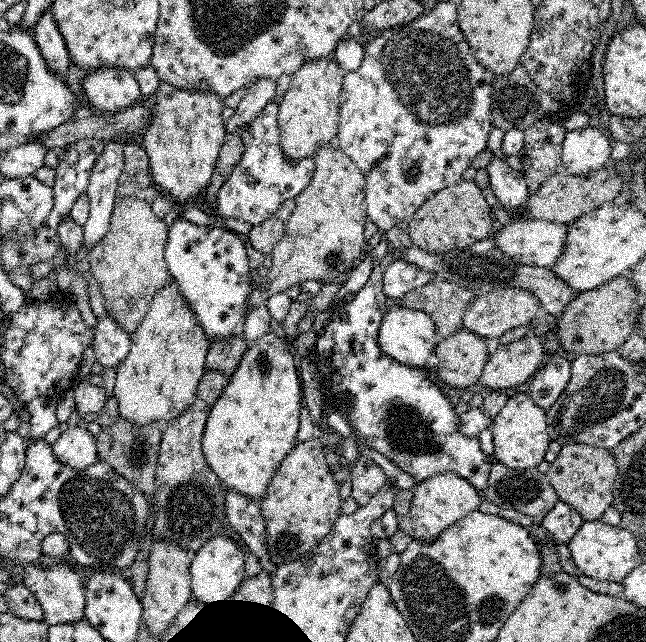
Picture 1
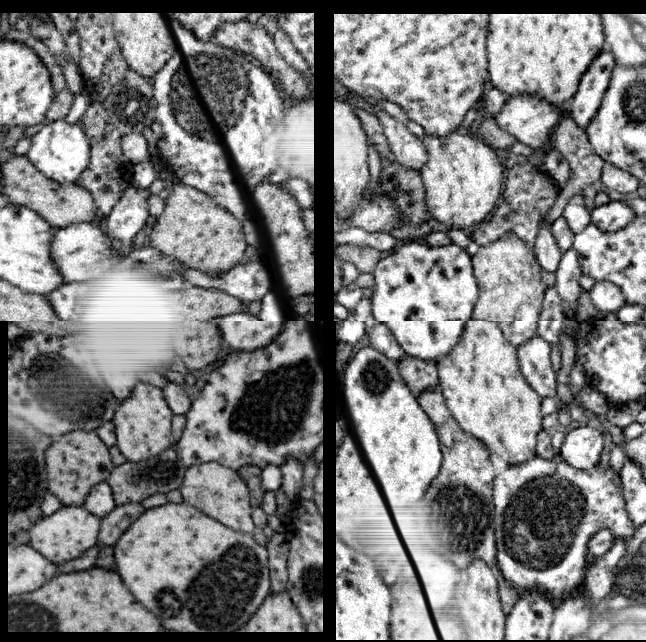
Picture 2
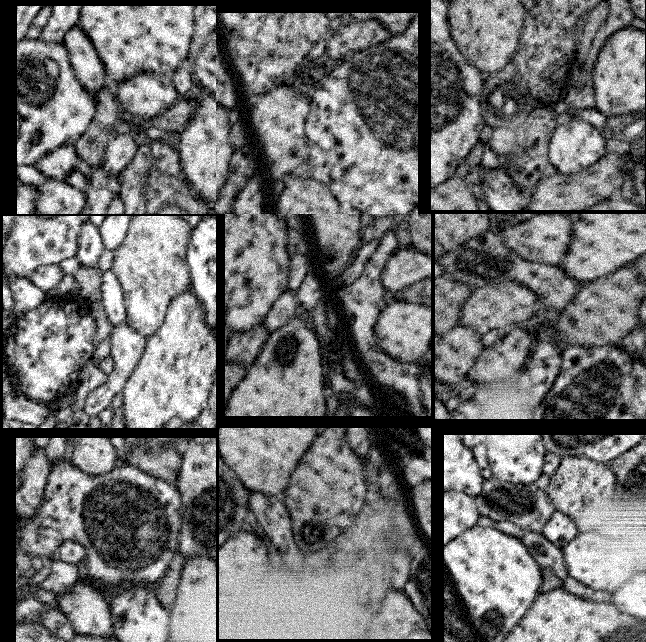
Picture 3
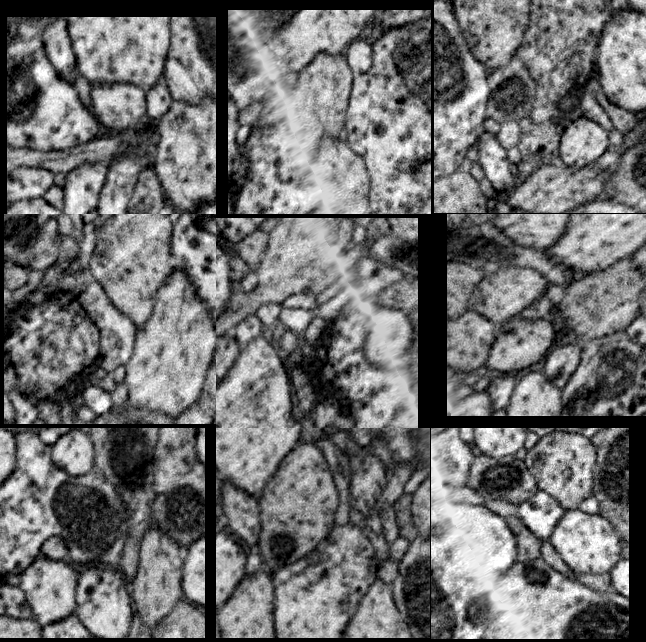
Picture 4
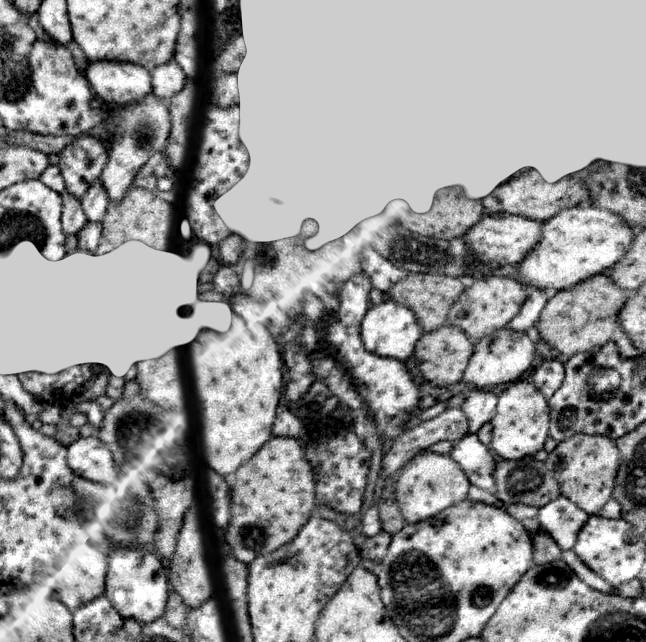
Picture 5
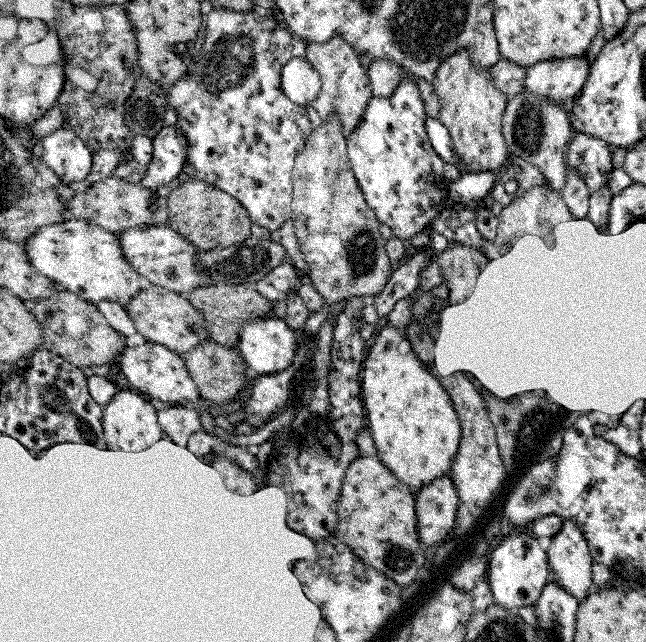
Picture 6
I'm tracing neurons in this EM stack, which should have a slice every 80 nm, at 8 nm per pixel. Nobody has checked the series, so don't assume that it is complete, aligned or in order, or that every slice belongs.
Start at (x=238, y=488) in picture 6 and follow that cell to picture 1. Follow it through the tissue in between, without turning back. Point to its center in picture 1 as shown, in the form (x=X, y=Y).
(x=437, y=503)

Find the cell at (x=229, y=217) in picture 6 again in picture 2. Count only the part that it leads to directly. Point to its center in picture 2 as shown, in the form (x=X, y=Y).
(x=195, y=230)

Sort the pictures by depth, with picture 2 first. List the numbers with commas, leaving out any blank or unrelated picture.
2, 3, 1, 4, 5, 6

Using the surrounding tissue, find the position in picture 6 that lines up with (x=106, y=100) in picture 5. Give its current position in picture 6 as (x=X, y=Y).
(x=565, y=103)

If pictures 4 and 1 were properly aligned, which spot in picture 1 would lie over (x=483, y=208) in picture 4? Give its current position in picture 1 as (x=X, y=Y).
(x=484, y=217)

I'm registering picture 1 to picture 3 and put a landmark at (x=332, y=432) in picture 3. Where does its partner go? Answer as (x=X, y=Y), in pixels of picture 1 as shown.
(x=312, y=442)

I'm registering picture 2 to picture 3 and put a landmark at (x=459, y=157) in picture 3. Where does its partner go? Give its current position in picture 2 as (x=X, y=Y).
(x=179, y=164)

